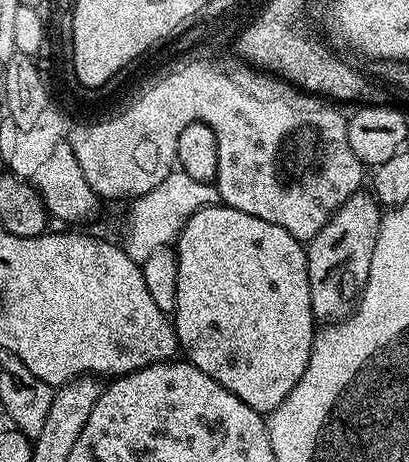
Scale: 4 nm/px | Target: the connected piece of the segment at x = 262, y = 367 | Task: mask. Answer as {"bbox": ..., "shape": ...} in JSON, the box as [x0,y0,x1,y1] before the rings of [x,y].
{"bbox":[171,202,315,414],"shape":[[[215,202],[185,223],[177,235],[175,251],[179,282],[177,311],[172,313],[171,323],[177,329],[177,342],[184,359],[247,402],[251,410],[262,414],[274,412],[287,394],[295,390],[299,378],[303,378],[313,349],[315,321],[307,278],[306,245],[283,230],[283,226],[275,226],[275,222]]]}

